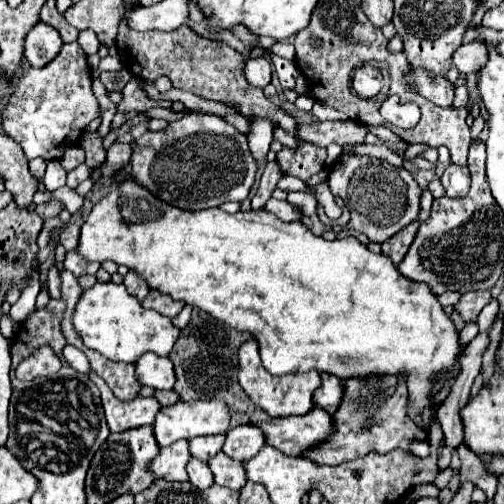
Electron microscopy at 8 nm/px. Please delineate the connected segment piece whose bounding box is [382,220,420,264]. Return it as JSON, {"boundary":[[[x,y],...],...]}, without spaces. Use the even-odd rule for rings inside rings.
{"boundary":[[[416,220],[414,224],[408,224],[406,228],[402,228],[402,232],[396,232],[390,240],[382,242],[382,252],[384,252],[386,256],[390,256],[394,264],[400,264],[402,258],[406,256],[412,240],[414,240],[414,236],[416,236],[418,224],[420,224],[420,222]]]}

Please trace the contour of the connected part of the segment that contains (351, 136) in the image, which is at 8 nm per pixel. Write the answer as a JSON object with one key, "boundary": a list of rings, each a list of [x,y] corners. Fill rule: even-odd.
{"boundary":[[[314,122],[314,124],[298,124],[296,138],[326,148],[328,144],[338,146],[354,146],[362,144],[366,136],[366,126],[358,122]]]}

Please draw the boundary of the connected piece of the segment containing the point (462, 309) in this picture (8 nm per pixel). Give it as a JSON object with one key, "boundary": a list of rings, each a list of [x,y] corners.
{"boundary":[[[490,290],[486,292],[466,292],[460,296],[460,300],[454,304],[454,310],[460,312],[460,316],[464,318],[466,324],[470,322],[476,322],[480,310],[492,300],[492,294]]]}

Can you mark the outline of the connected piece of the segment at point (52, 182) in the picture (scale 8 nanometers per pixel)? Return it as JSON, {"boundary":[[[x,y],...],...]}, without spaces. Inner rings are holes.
{"boundary":[[[50,160],[48,162],[46,176],[44,176],[42,184],[44,184],[46,190],[56,190],[56,188],[62,188],[66,184],[66,172],[62,170],[62,166],[60,166],[58,160]]]}

